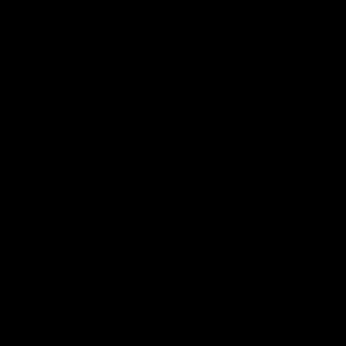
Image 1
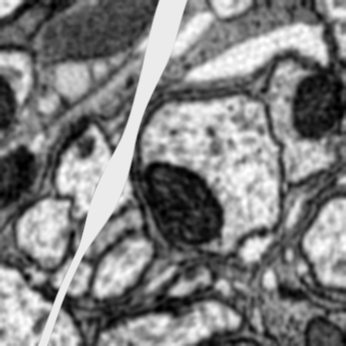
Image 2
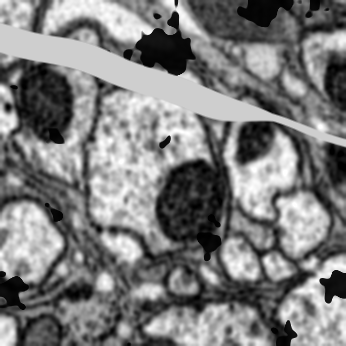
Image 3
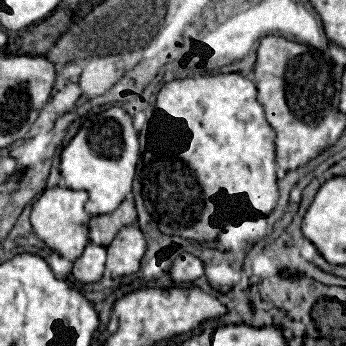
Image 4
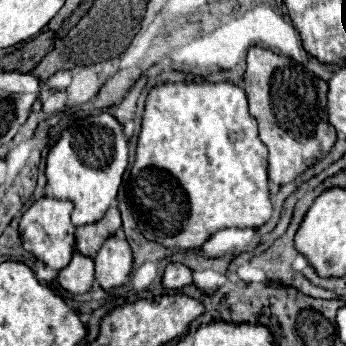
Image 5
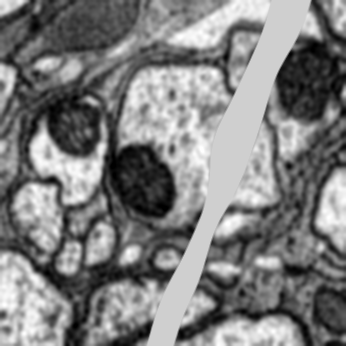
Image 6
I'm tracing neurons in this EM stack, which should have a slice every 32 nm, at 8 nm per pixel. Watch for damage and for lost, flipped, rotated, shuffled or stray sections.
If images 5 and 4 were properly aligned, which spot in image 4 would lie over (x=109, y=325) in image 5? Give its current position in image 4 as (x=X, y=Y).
(x=116, y=310)

